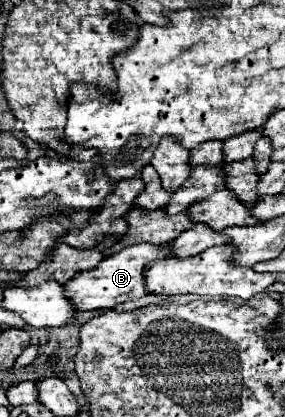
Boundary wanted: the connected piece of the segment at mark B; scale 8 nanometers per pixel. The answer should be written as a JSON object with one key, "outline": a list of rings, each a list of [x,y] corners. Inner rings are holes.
{"outline":[[[139,243],[133,247],[125,247],[119,253],[109,255],[103,259],[95,269],[83,271],[81,275],[75,275],[67,285],[65,285],[65,295],[75,303],[79,311],[91,311],[91,309],[113,309],[119,303],[131,301],[131,299],[141,299],[149,295],[145,291],[145,267],[151,261],[159,259],[169,259],[173,257],[173,245],[171,243]]]}

